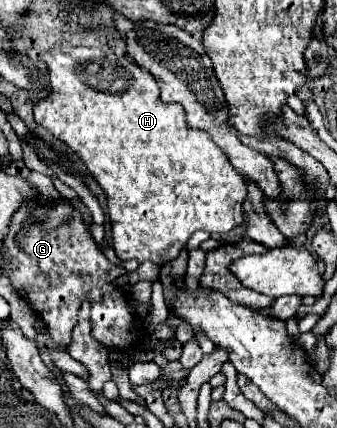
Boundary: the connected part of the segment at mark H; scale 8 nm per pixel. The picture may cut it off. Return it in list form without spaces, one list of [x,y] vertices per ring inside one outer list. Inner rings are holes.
[[[60,43],[40,53],[40,61],[48,67],[50,83],[48,97],[34,105],[34,119],[56,139],[64,141],[104,189],[112,225],[112,247],[118,259],[136,259],[140,263],[152,259],[160,267],[178,257],[194,231],[224,233],[244,223],[242,201],[246,197],[246,179],[234,171],[226,155],[222,155],[206,133],[186,129],[180,105],[162,105],[158,85],[150,73],[138,69],[126,57],[122,59],[96,47],[70,47],[68,51]]]

